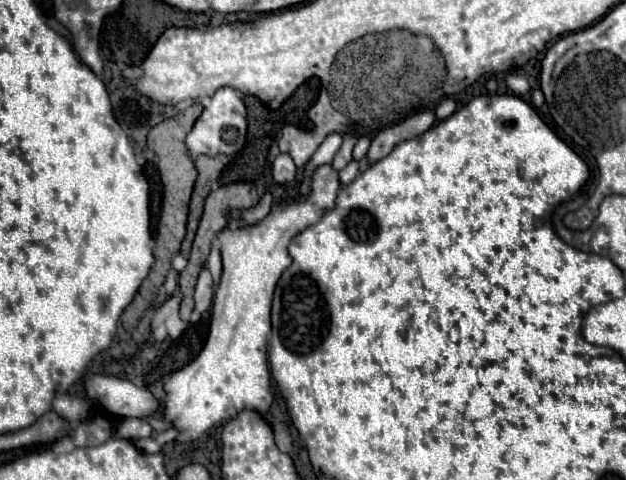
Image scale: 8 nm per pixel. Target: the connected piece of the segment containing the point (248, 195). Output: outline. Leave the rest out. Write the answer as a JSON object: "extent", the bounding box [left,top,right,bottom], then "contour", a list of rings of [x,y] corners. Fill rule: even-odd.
{"extent":[180,181,260,321],"contour":[[[240,181],[240,183],[230,183],[230,185],[222,185],[218,189],[214,189],[208,197],[206,197],[206,205],[204,205],[204,215],[202,215],[202,221],[200,221],[200,227],[198,227],[198,233],[196,233],[196,239],[194,239],[194,245],[192,245],[192,253],[190,253],[190,261],[188,261],[188,267],[180,273],[180,289],[182,289],[182,307],[180,307],[180,315],[184,321],[190,319],[190,313],[194,309],[194,287],[196,287],[196,279],[198,279],[198,273],[200,269],[204,267],[204,259],[208,257],[210,253],[210,243],[214,239],[214,235],[226,225],[226,213],[228,209],[248,209],[252,205],[256,205],[260,201],[258,197],[258,191],[256,191],[256,185],[252,183],[246,183],[246,181]]]}

